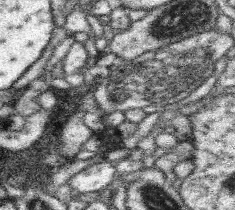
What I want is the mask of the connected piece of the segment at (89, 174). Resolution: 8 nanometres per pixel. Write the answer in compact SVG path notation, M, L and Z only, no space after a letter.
M99 161L70 176L66 184L74 194L86 194L109 187L116 170L109 161Z

